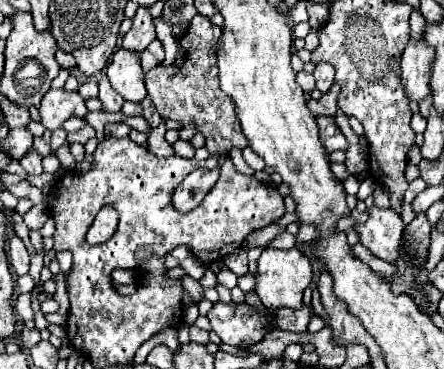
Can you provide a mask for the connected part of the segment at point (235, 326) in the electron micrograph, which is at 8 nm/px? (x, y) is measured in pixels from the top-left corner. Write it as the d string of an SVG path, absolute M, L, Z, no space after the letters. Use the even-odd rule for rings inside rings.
M216 303L208 313L212 331L228 345L250 347L264 339L266 317L250 305Z

